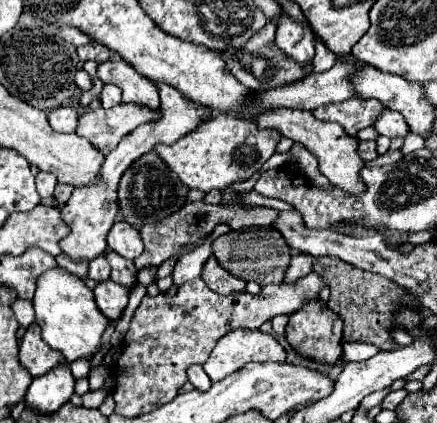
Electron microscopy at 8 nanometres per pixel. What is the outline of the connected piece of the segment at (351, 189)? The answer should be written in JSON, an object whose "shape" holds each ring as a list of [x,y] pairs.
{"shape":[[[280,108],[280,110],[272,110],[272,112],[262,112],[256,118],[256,124],[260,128],[276,128],[282,132],[282,136],[292,138],[294,142],[304,144],[316,158],[320,164],[320,172],[334,184],[340,186],[342,190],[346,190],[348,194],[362,194],[366,190],[366,184],[360,176],[360,170],[366,166],[366,162],[360,158],[358,154],[358,138],[350,136],[344,132],[344,128],[340,124],[328,124],[328,122],[320,122],[312,116],[312,112],[306,110],[290,110],[290,108]]]}

